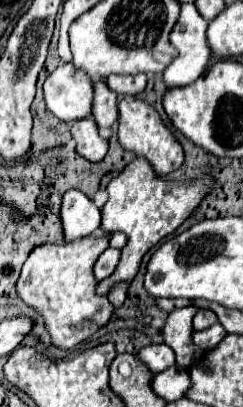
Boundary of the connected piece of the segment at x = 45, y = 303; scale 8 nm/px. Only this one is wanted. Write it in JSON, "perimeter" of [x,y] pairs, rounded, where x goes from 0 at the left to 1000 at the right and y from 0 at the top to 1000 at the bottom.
{"perimeter":[[[407,572],[251,602],[185,597],[144,607],[95,651],[86,681],[70,690],[70,720],[111,749],[144,754],[177,774],[218,848],[251,857],[292,857],[374,828],[449,789],[465,769],[449,735],[399,725],[399,686],[383,676],[383,651],[449,607],[449,582],[457,572]]]}

